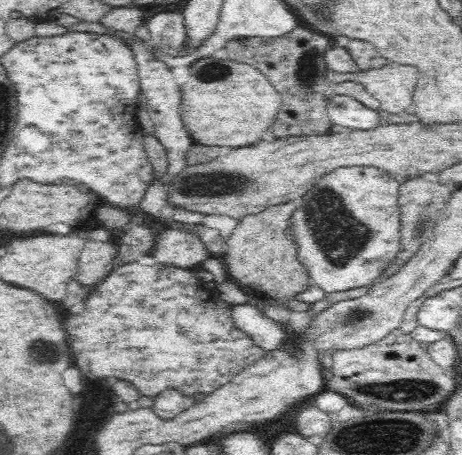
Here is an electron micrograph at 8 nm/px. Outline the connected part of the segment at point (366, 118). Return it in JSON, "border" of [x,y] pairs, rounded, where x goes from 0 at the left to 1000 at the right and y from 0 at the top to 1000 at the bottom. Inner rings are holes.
{"border":[[[723,209],[708,222],[710,255],[745,286],[799,290],[823,277],[820,248],[747,209]]]}

